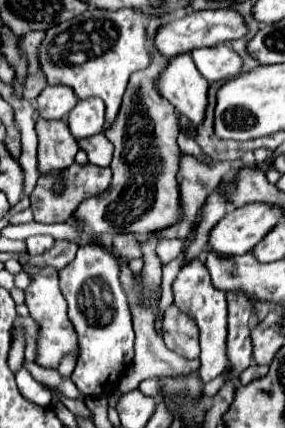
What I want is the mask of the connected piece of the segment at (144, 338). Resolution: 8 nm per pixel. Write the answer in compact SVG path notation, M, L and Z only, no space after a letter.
M120 259L120 283L124 287L124 293L128 297L128 305L130 305L130 313L132 313L132 323L134 323L134 331L136 331L136 357L134 357L134 363L122 373L120 381L118 381L118 389L122 393L130 391L130 389L136 389L140 381L148 379L148 377L182 377L182 375L190 375L190 373L196 373L198 367L200 367L200 359L184 359L176 353L172 353L170 349L166 349L162 337L154 331L154 313L152 309L142 301L142 291L140 287L136 285L136 279L134 279L134 273L130 271L128 267L128 261Z

